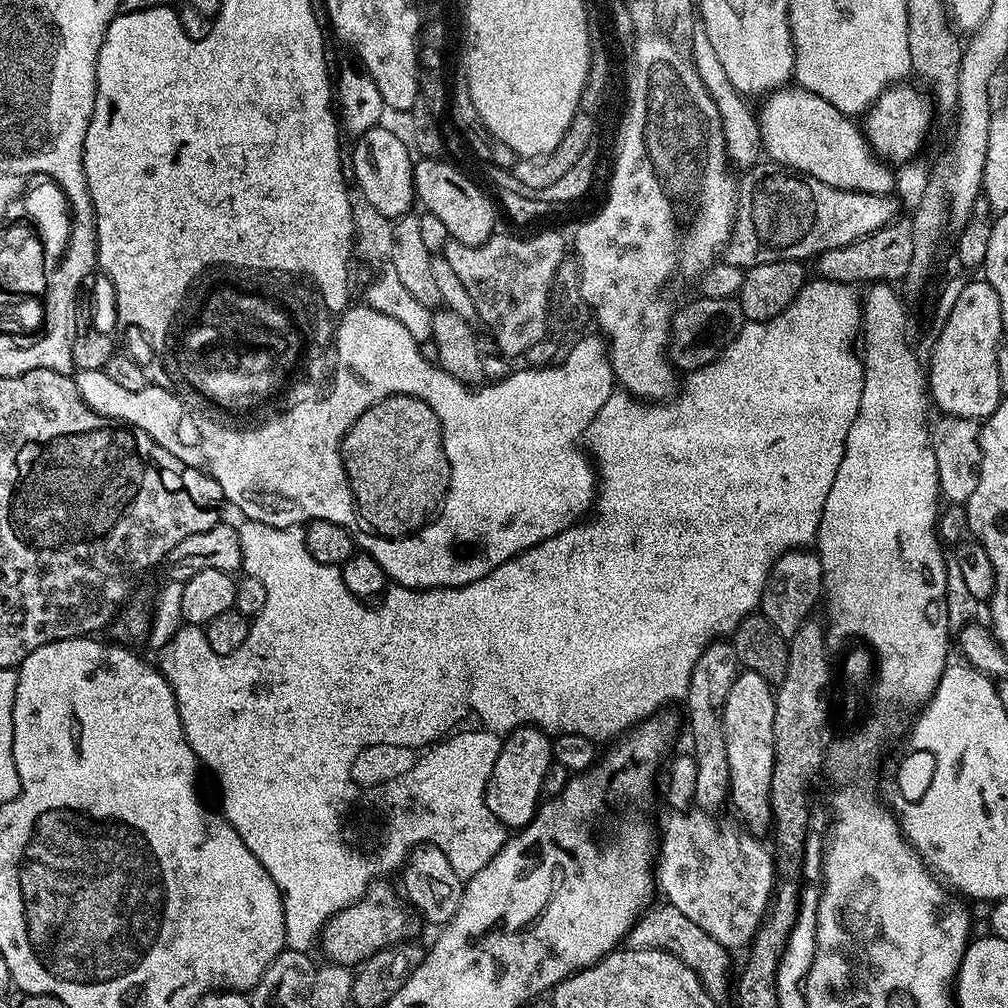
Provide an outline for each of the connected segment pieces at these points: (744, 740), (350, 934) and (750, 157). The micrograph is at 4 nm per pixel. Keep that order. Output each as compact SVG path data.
M741 671L730 695L726 697L726 710L722 730L726 730L726 758L730 766L730 800L744 815L743 825L754 834L764 834L773 827L772 779L774 778L774 706L776 694L762 674Z
M373 882L355 904L333 914L318 941L319 947L324 947L328 955L325 957L334 964L359 966L378 950L391 944L405 943L411 937L408 935L412 932L414 912L405 897L397 889L396 892L388 882Z
M696 19L691 31L691 38L688 42L692 61L698 70L700 79L714 104L718 106L719 117L722 118L723 136L726 138L727 154L729 161L735 166L740 166L742 170L753 167L761 157L763 144L761 142L759 119L755 113L748 108L749 104L740 92L734 90L729 78L726 76L726 70L722 67L722 62L715 53L714 46L711 45L709 31L706 30L706 24L702 19Z

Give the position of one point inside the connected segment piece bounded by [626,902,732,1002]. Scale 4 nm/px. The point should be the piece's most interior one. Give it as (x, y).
(662, 925)

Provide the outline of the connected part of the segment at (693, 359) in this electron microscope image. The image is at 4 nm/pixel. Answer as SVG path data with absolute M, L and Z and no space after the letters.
M704 296L688 304L680 313L671 317L672 331L668 343L668 359L677 369L691 374L714 362L724 351L728 341L740 333L746 323L744 311L736 298L710 298Z

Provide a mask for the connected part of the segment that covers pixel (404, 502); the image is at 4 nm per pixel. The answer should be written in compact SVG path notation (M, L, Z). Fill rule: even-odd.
M388 396L370 406L370 410L363 412L344 435L344 441L340 443L340 457L348 475L356 513L378 536L411 536L424 527L443 504L450 486L450 462L444 449L444 431L430 406L416 396Z

